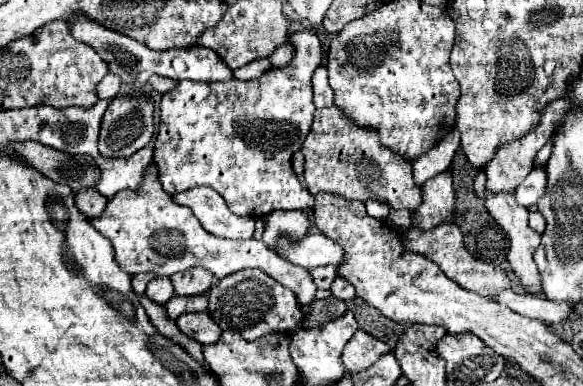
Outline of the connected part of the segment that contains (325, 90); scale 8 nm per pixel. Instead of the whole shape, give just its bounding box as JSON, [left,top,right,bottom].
[313,67,333,107]

